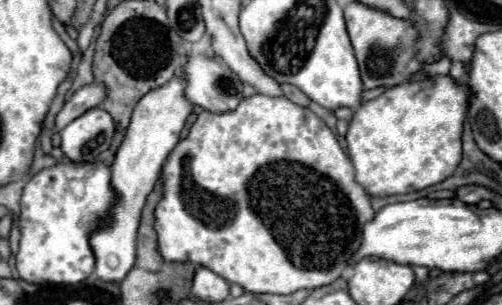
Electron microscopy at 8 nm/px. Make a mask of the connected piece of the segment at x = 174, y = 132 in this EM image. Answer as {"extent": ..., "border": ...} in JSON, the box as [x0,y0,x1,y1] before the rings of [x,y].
{"extent":[91,74,193,282],"border":[[[175,74],[169,84],[149,90],[135,106],[131,116],[131,124],[127,134],[117,150],[115,162],[111,164],[111,184],[117,192],[117,204],[113,206],[111,226],[101,228],[91,234],[91,248],[97,258],[95,274],[105,282],[121,282],[127,272],[135,264],[135,248],[137,248],[137,228],[141,220],[141,210],[149,192],[153,190],[163,162],[167,160],[169,152],[179,142],[179,134],[193,112],[193,104],[185,100],[185,76]]]}

